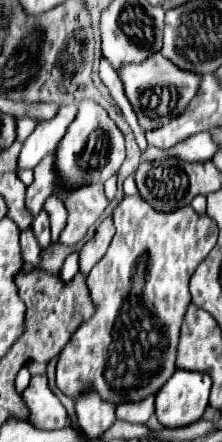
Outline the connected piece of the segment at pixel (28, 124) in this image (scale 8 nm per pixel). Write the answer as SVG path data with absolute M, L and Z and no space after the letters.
M22 117L18 119L18 141L26 141L26 137L36 129L38 119L30 119L30 117Z

